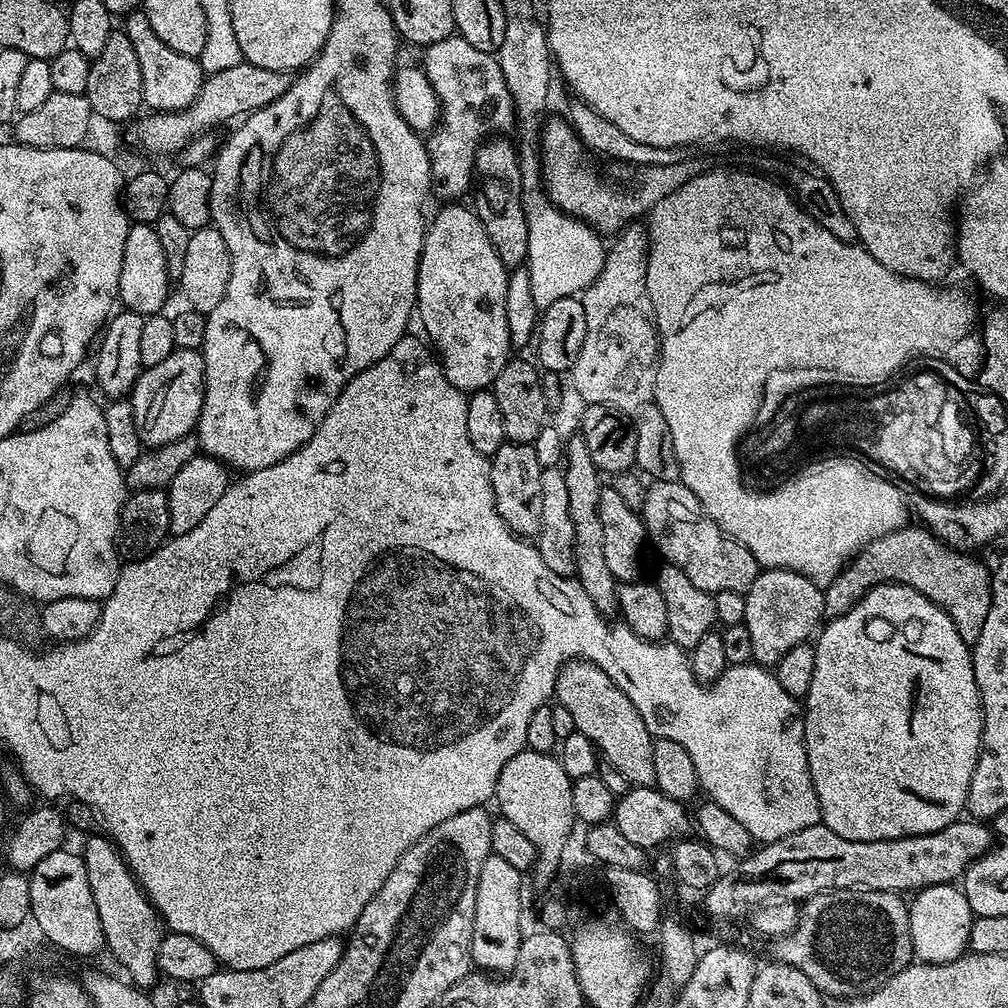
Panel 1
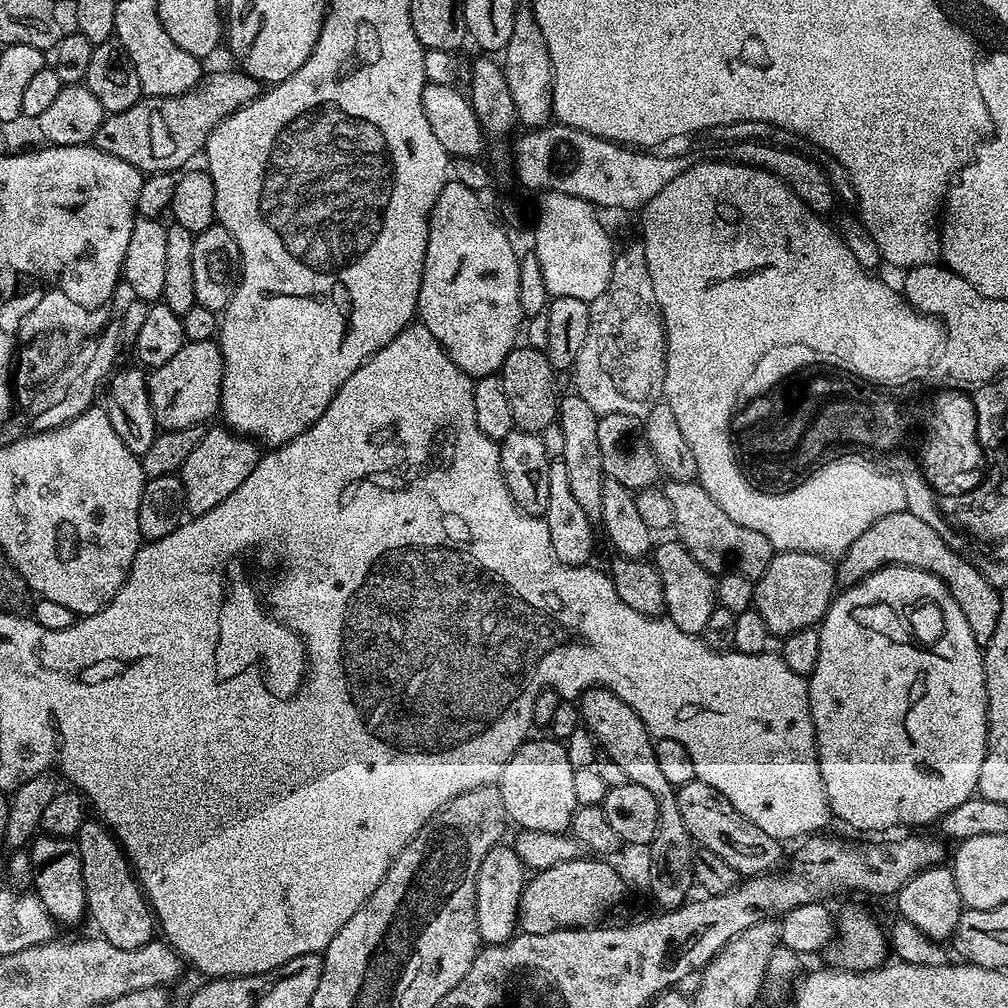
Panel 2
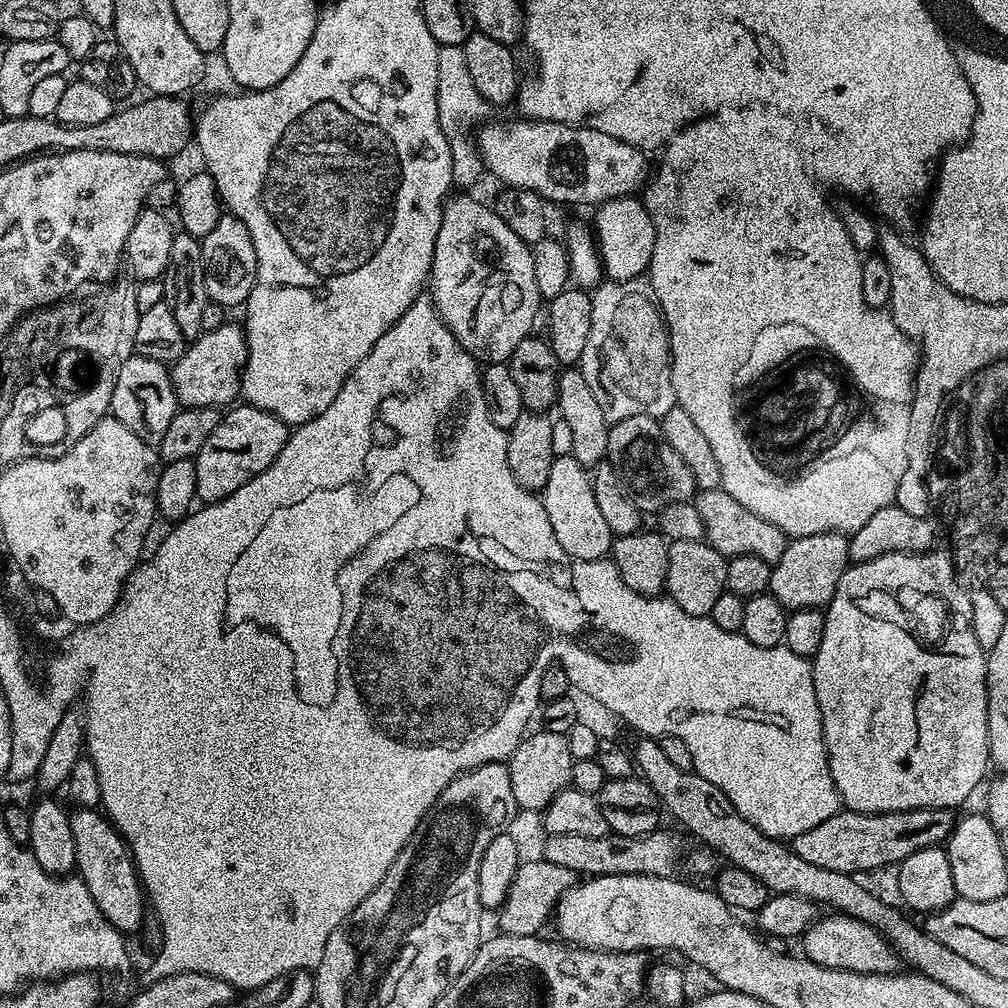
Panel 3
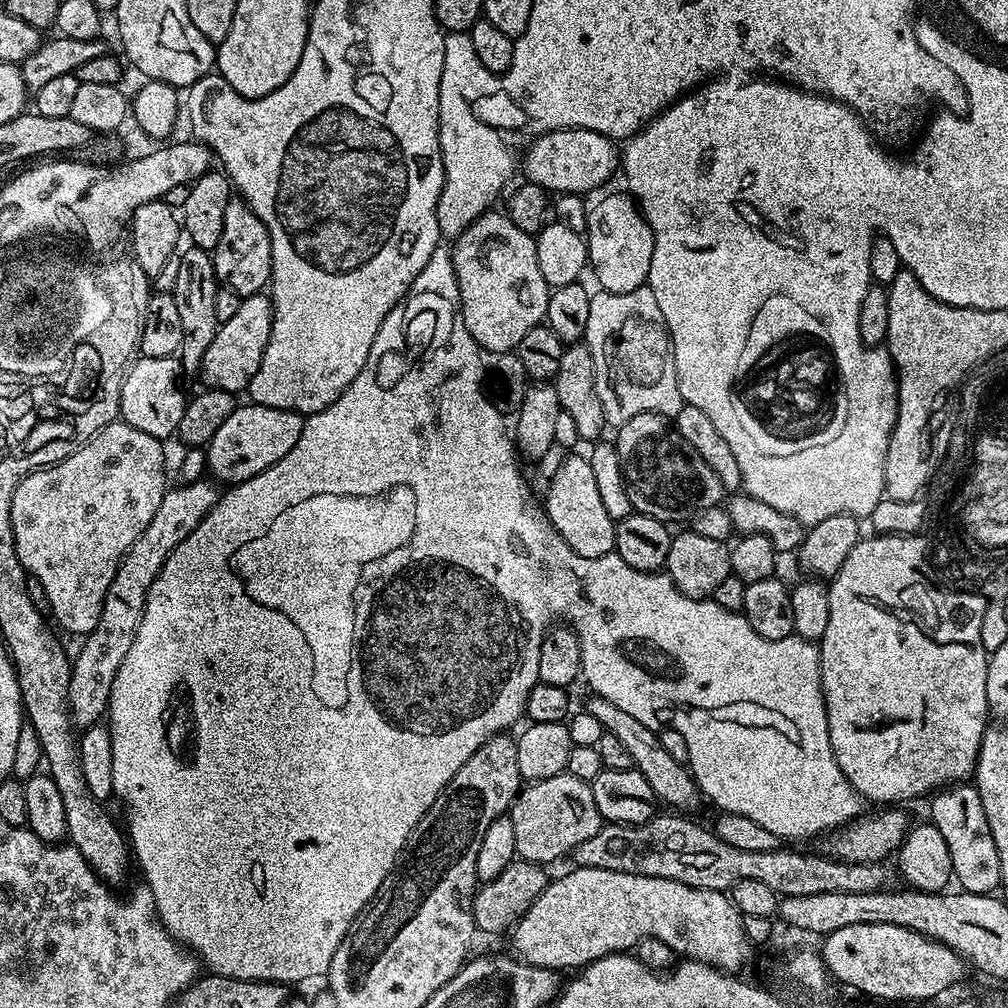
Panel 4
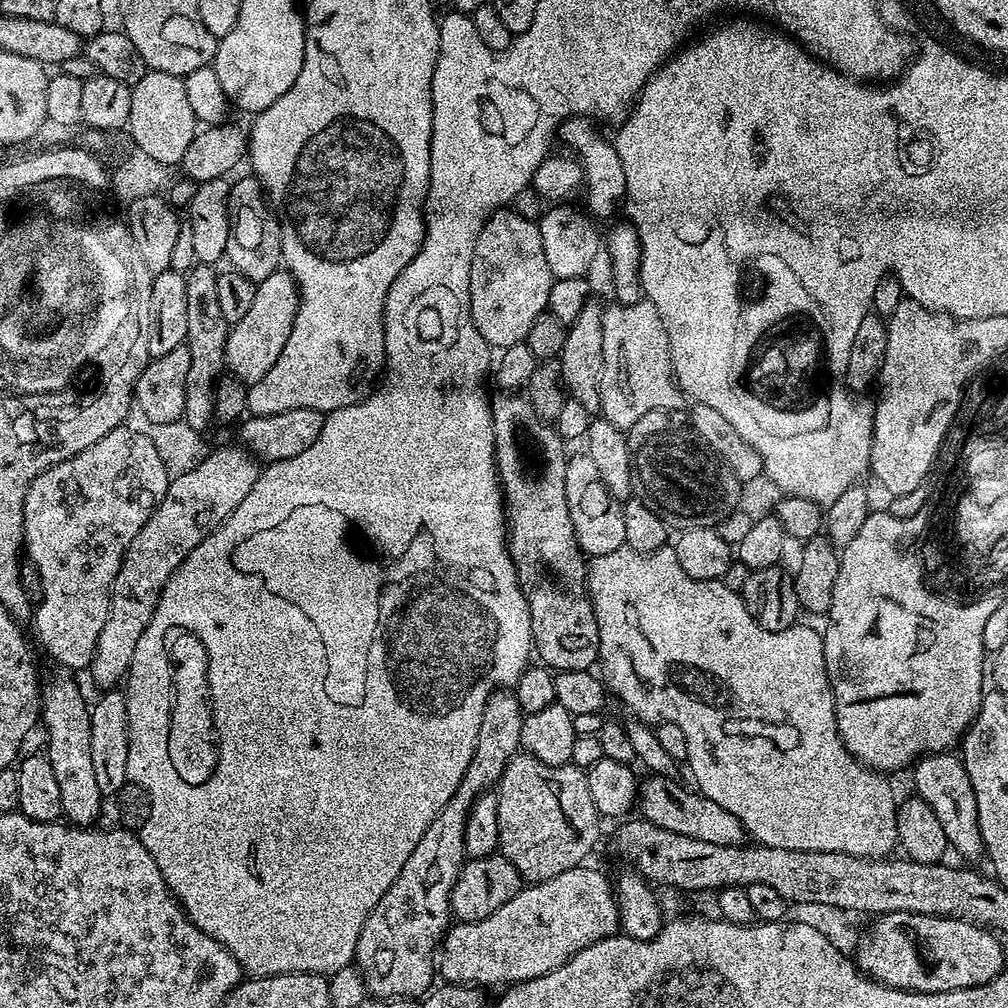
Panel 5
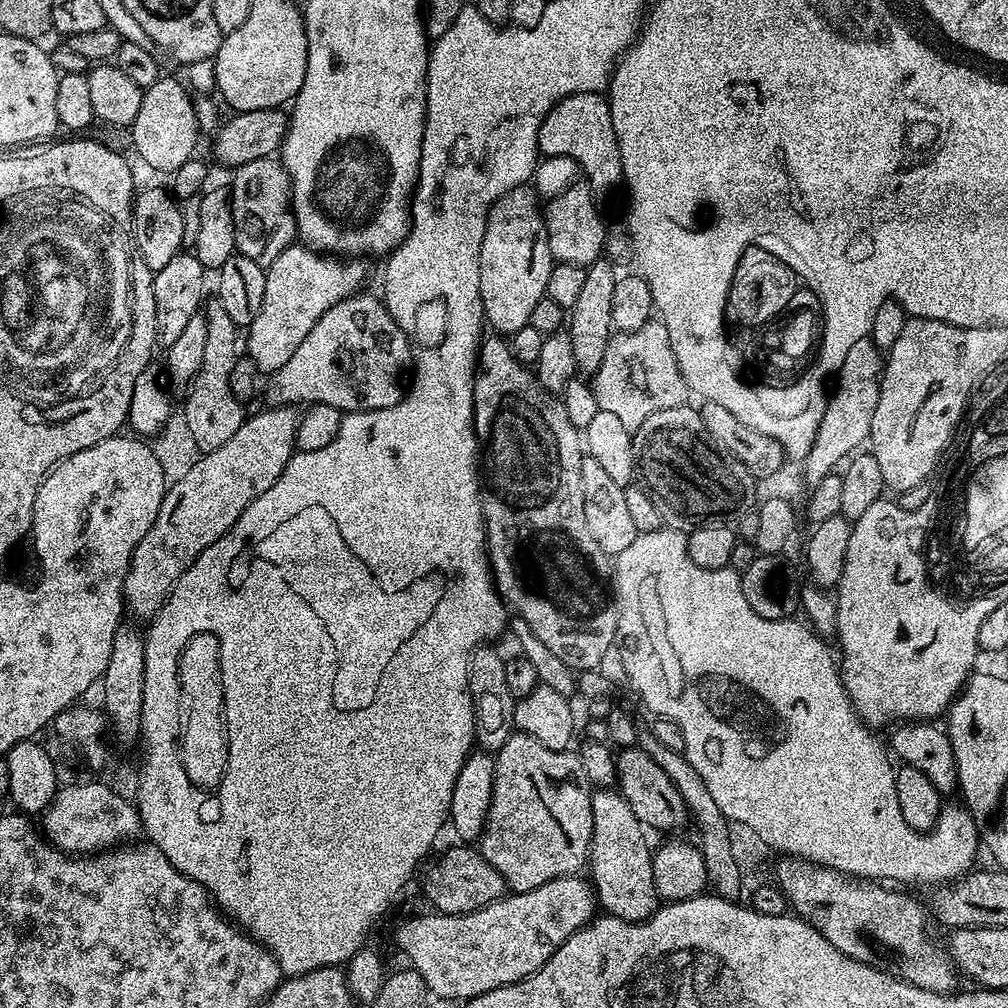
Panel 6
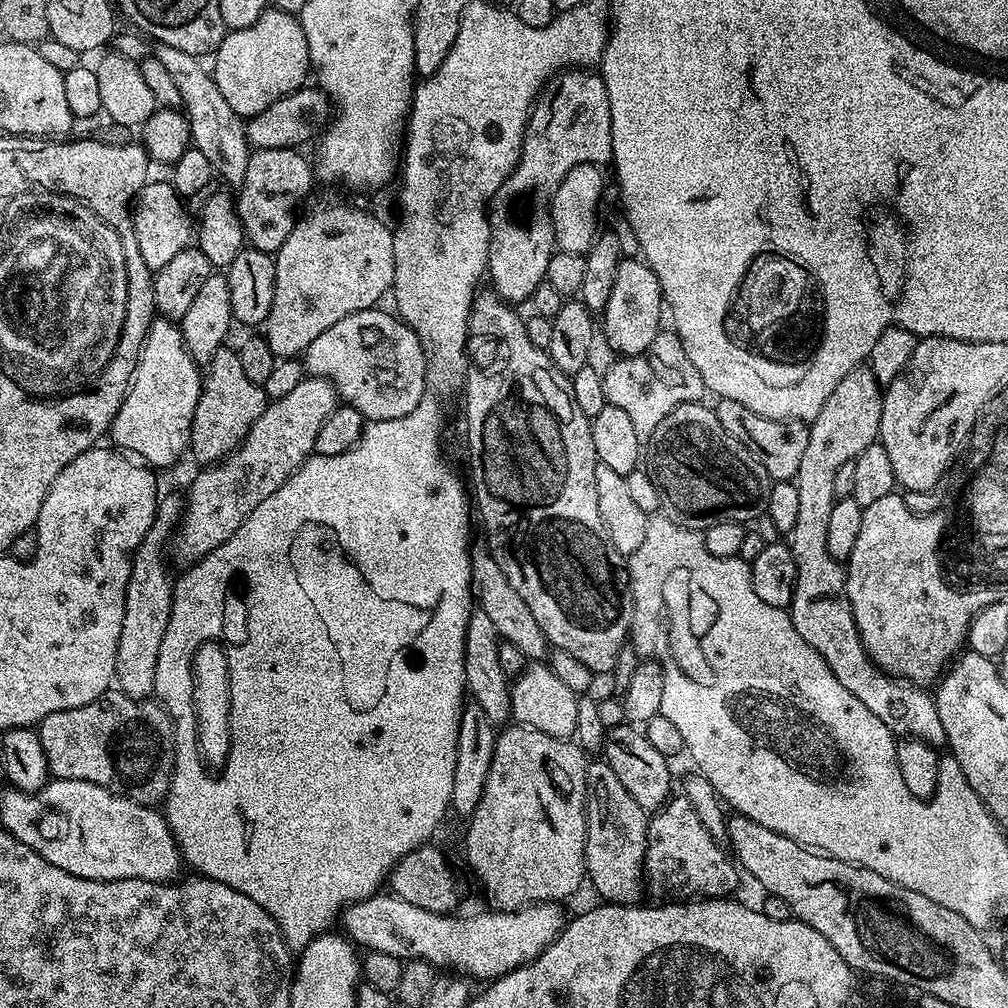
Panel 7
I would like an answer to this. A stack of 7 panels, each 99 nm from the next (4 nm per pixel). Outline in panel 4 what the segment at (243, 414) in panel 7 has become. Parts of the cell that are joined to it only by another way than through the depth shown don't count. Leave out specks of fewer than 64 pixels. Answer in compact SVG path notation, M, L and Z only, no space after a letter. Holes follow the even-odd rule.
M188 246L188 249L179 253L178 282L174 282L172 297L178 302L178 315L182 322L182 342L178 359L180 367L185 373L199 373L200 363L214 342L214 334L218 327L218 321L214 314L214 298L218 281L216 271L212 265L212 257L205 249L195 246ZM188 371L188 372L187 372Z

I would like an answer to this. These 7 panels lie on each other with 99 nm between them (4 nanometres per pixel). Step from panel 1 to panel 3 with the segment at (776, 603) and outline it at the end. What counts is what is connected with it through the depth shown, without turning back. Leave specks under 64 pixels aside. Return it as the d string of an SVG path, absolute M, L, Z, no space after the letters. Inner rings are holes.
M823 532L789 539L782 558L772 565L768 591L789 610L798 608L823 609L834 598L842 574L850 566L849 537L843 532Z

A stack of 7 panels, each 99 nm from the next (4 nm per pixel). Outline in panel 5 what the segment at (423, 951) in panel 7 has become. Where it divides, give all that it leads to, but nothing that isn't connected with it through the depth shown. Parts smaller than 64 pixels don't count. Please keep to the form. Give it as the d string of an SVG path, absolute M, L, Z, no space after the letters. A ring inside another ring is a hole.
M588 867L571 868L549 880L541 880L539 883L529 883L527 886L521 887L518 895L510 898L510 902L498 906L498 910L494 910L494 914L490 914L478 922L470 922L469 924L463 922L453 923L448 931L444 933L443 941L438 949L439 975L441 977L444 975L443 979L449 984L466 984L469 986L485 986L484 984L504 984L503 986L511 986L513 984L521 984L523 980L533 980L539 976L545 976L548 972L553 972L558 966L562 966L570 958L574 958L574 954L581 952L586 946L590 946L607 936L617 935L620 927L620 907L616 905L616 893L614 891L613 881L611 879L607 880L598 869Z

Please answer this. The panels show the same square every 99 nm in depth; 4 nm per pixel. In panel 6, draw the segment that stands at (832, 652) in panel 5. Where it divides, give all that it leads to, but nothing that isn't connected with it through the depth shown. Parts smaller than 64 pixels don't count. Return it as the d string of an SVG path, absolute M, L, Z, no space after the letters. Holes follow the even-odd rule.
M878 502L874 506L869 506L852 524L850 542L846 546L846 562L842 570L842 578L834 592L836 601L836 631L834 636L835 639L840 639L840 652L838 648L840 677L854 710L859 714L860 719L869 726L877 726L876 724L892 726L897 722L932 722L937 719L935 716L943 717L947 713L953 700L960 695L964 684L977 667L976 656L978 657L980 647L978 626L995 608L992 604L992 596L987 596L985 600L976 600L976 604L972 604L972 608L948 608L948 604L944 604L944 600L940 600L940 596L932 596L932 592L928 592L928 588L924 588L924 572L918 572L920 511L907 512L900 508L899 503L884 503Z

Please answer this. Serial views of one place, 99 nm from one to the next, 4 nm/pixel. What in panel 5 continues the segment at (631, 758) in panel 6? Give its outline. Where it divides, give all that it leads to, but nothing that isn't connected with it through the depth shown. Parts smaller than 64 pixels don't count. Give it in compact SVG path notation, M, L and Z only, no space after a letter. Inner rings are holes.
M653 774L645 777L638 784L638 812L643 819L654 826L662 826L662 830L674 830L674 834L686 834L686 838L698 838L698 842L710 842L713 846L745 843L746 831L742 822L734 818L730 810L722 810L718 802L710 802L710 798L701 796L691 787L683 788L679 779Z

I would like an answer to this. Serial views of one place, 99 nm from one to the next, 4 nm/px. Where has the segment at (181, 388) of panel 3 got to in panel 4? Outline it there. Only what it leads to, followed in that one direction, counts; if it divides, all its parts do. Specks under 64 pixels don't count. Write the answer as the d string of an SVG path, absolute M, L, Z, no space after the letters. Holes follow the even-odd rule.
M264 294L243 297L238 311L230 317L230 322L217 327L214 342L210 342L210 347L200 363L199 379L204 379L203 383L210 388L226 390L233 394L243 393L262 362L264 347L270 342L271 329L271 299Z

